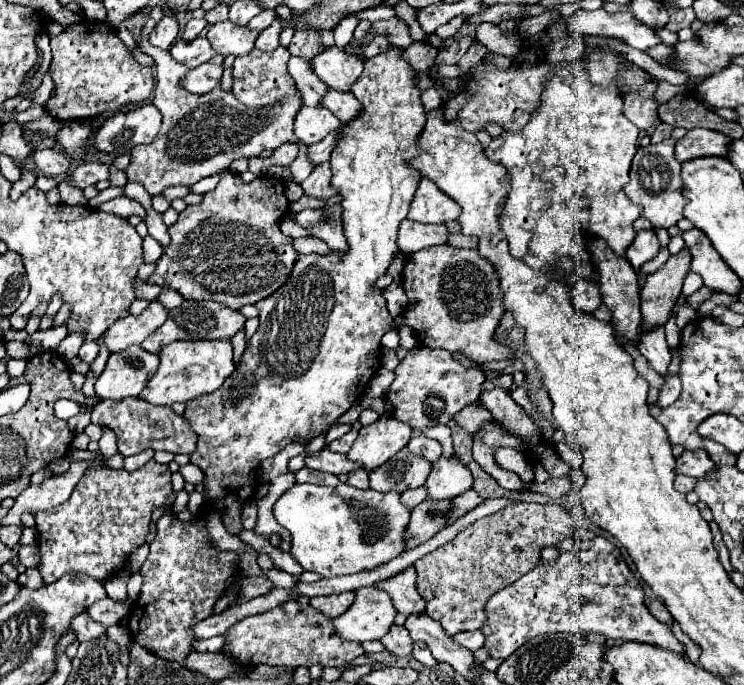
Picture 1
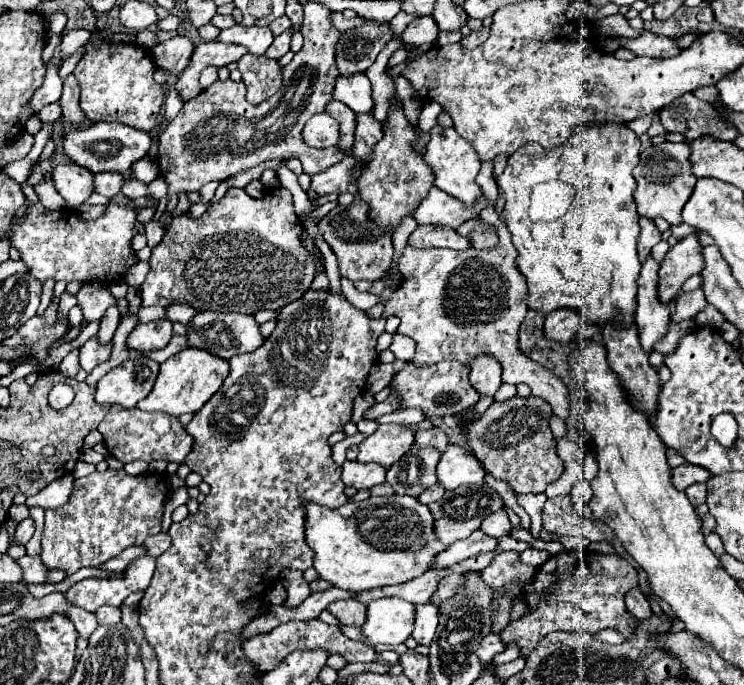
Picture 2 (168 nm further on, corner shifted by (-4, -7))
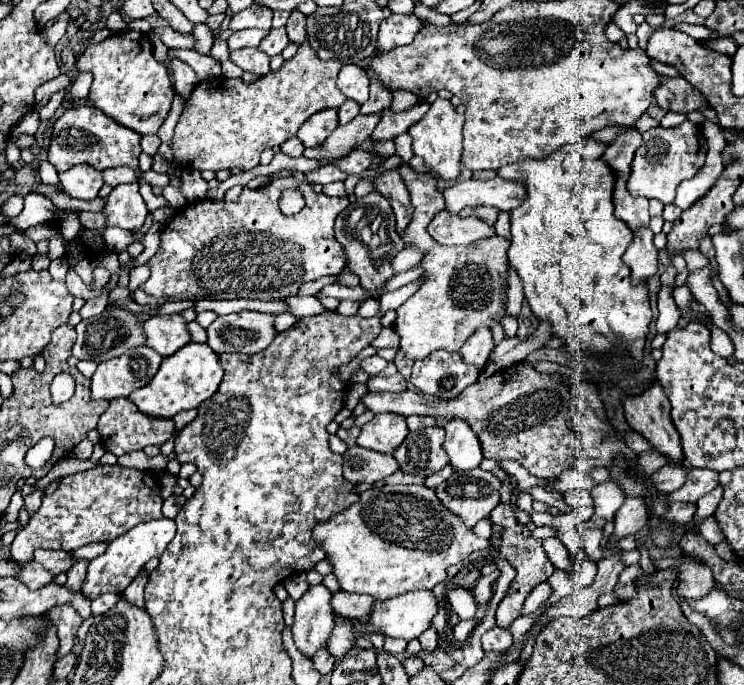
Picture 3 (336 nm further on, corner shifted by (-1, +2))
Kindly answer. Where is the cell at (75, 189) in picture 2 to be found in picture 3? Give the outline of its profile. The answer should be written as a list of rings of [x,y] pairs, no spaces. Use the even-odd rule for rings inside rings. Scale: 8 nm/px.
[[[78,164],[70,168],[70,172],[60,174],[60,184],[72,198],[94,200],[98,198],[98,192],[104,186],[104,178],[102,178],[102,172],[98,172],[96,168]]]

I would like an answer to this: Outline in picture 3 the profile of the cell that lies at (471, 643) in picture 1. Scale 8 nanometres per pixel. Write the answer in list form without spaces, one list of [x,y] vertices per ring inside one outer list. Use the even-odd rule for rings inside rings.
[[[494,626],[490,632],[484,632],[482,636],[484,652],[506,652],[510,646],[512,646],[510,630]]]

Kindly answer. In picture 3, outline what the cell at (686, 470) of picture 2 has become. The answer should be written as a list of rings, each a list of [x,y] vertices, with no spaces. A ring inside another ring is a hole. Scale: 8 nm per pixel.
[[[666,464],[664,468],[660,468],[658,472],[654,472],[650,476],[650,482],[654,484],[654,488],[658,492],[670,494],[670,492],[678,490],[684,484],[686,472],[688,472],[688,468],[684,468],[684,466],[682,468],[674,468],[674,464]]]

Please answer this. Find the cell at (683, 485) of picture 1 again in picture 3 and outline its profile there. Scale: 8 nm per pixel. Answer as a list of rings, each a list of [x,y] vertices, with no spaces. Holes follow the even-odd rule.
[[[690,468],[684,486],[672,492],[668,498],[678,502],[698,502],[698,498],[712,492],[716,486],[718,486],[718,472],[708,468]]]

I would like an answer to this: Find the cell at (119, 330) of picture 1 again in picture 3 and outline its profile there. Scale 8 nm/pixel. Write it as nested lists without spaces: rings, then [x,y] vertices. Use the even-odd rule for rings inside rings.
[[[182,314],[170,316],[154,316],[146,320],[146,338],[148,346],[160,352],[164,358],[178,352],[182,346],[192,342],[186,320]]]

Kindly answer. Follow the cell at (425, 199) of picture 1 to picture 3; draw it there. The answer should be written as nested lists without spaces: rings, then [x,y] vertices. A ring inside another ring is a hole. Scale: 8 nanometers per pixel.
[[[462,180],[442,192],[446,198],[446,210],[458,214],[466,206],[494,206],[498,210],[514,210],[526,200],[524,184],[516,180]]]

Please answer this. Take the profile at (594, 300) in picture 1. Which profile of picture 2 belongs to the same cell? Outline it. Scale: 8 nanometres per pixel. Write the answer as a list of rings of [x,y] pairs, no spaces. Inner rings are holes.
[[[555,309],[545,319],[545,337],[559,341],[559,343],[569,343],[581,331],[581,327],[583,327],[581,311],[577,311],[577,309]]]

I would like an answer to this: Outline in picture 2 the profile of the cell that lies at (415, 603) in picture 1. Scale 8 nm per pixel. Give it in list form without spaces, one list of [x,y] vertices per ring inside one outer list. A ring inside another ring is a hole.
[[[423,603],[423,605],[415,605],[415,629],[413,629],[413,637],[417,643],[421,645],[429,645],[435,629],[437,629],[437,615],[439,609],[433,607],[431,603]]]

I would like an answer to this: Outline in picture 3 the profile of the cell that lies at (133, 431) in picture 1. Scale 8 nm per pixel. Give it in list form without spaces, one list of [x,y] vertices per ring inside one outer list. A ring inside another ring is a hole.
[[[114,398],[110,402],[110,408],[100,416],[96,430],[100,434],[104,448],[114,452],[116,456],[122,456],[122,454],[146,448],[150,444],[162,446],[174,434],[176,428],[172,420],[150,420],[148,416],[142,416],[142,412],[138,412],[138,408],[134,408],[134,404],[128,398]]]

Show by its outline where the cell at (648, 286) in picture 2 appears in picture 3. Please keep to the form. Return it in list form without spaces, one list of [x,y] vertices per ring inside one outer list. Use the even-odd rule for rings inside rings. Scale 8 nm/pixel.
[[[638,228],[634,232],[632,244],[626,250],[624,260],[630,264],[632,280],[636,284],[648,282],[648,278],[658,272],[658,262],[656,262],[658,250],[656,250],[652,238],[654,238],[654,232],[650,228]]]

